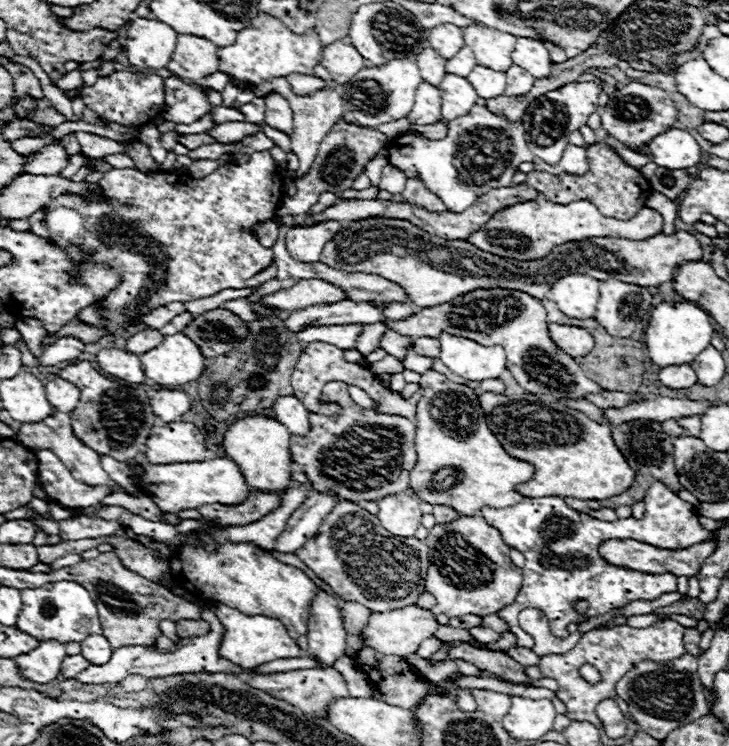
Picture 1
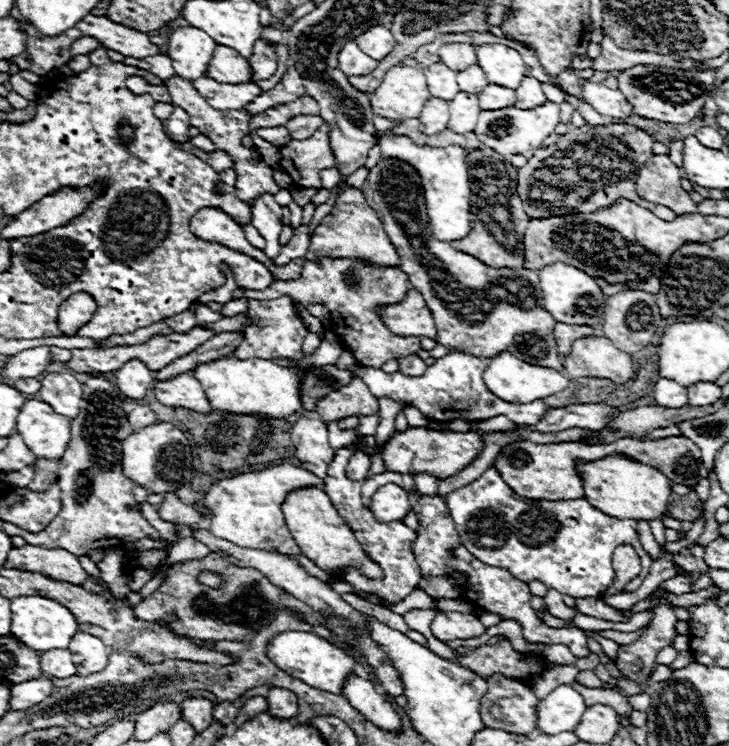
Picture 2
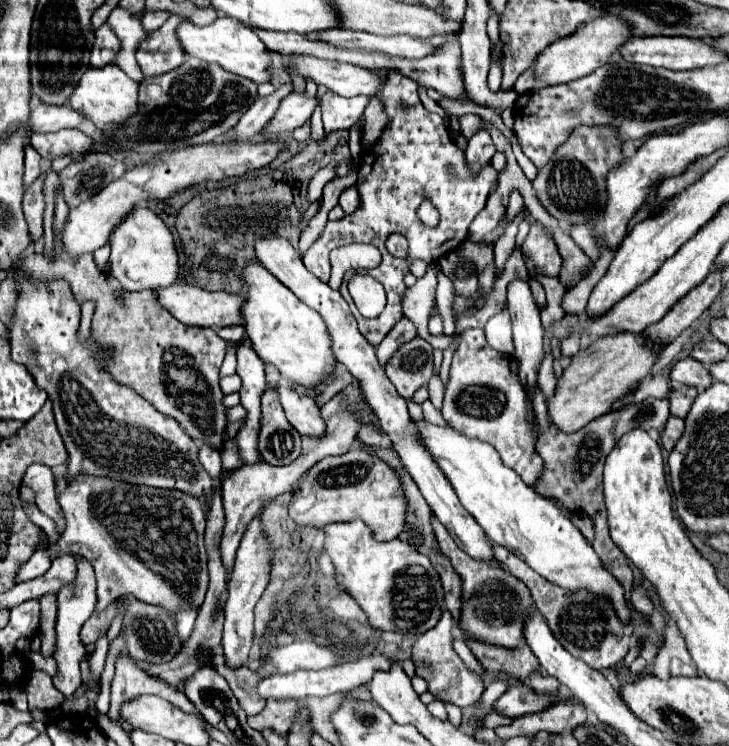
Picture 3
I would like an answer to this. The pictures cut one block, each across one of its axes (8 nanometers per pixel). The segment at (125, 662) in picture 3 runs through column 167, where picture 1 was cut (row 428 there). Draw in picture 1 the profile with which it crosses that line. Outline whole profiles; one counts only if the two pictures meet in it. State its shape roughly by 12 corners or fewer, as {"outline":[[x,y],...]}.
{"outline":[[686,416],[676,420],[690,436],[698,436],[700,418]]}

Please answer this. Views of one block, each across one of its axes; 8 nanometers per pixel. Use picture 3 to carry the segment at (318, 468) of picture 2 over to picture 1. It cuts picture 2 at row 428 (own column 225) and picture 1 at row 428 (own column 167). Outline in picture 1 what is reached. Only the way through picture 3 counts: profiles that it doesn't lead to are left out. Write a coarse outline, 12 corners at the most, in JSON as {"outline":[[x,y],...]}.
{"outline":[[280,396],[272,412],[290,434],[310,430],[308,410],[294,396]]}

